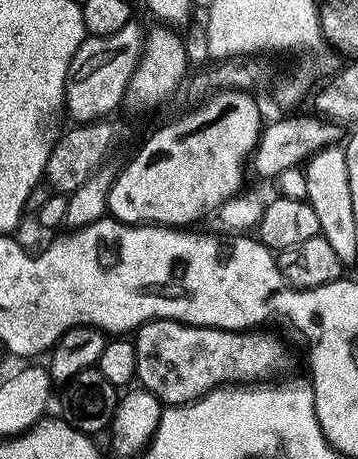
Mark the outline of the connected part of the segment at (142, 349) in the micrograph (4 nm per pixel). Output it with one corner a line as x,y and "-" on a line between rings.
157,319
153,323
149,323
146,327
136,332
135,342
137,344
137,356
139,357
139,369
137,370
137,383
146,391
150,391
152,395
159,400
166,408
186,407
188,403
197,403
201,399
207,398
213,391
219,391
222,387
230,385
261,385
266,381
273,381
276,375
281,375
289,366
292,365
293,359
289,356
289,351
285,348
285,343
277,335
268,335
270,332
265,329
255,331
220,331
214,327
192,327
186,323
176,323
170,319

